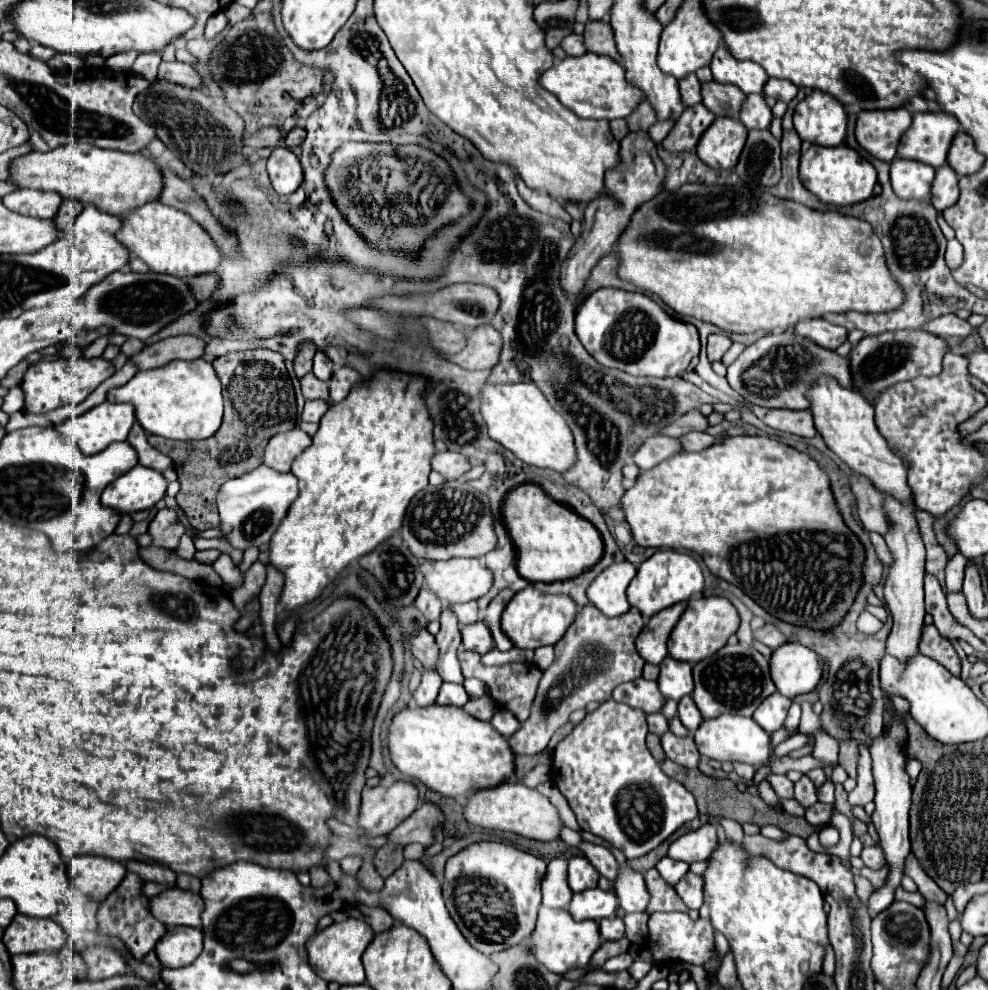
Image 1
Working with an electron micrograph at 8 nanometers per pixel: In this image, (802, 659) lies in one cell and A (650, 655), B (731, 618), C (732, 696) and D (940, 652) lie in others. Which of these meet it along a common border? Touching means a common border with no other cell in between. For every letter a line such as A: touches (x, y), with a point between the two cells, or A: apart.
A: apart
B: apart
C: touches (770, 675)
D: apart

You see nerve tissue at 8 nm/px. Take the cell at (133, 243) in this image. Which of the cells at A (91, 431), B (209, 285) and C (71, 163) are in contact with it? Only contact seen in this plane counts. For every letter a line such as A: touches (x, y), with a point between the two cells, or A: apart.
A: apart
B: touches (202, 274)
C: touches (140, 206)

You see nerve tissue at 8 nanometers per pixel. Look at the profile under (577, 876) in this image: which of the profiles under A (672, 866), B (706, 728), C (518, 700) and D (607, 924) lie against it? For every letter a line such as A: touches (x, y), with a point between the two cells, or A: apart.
A: apart
B: apart
C: apart
D: apart

